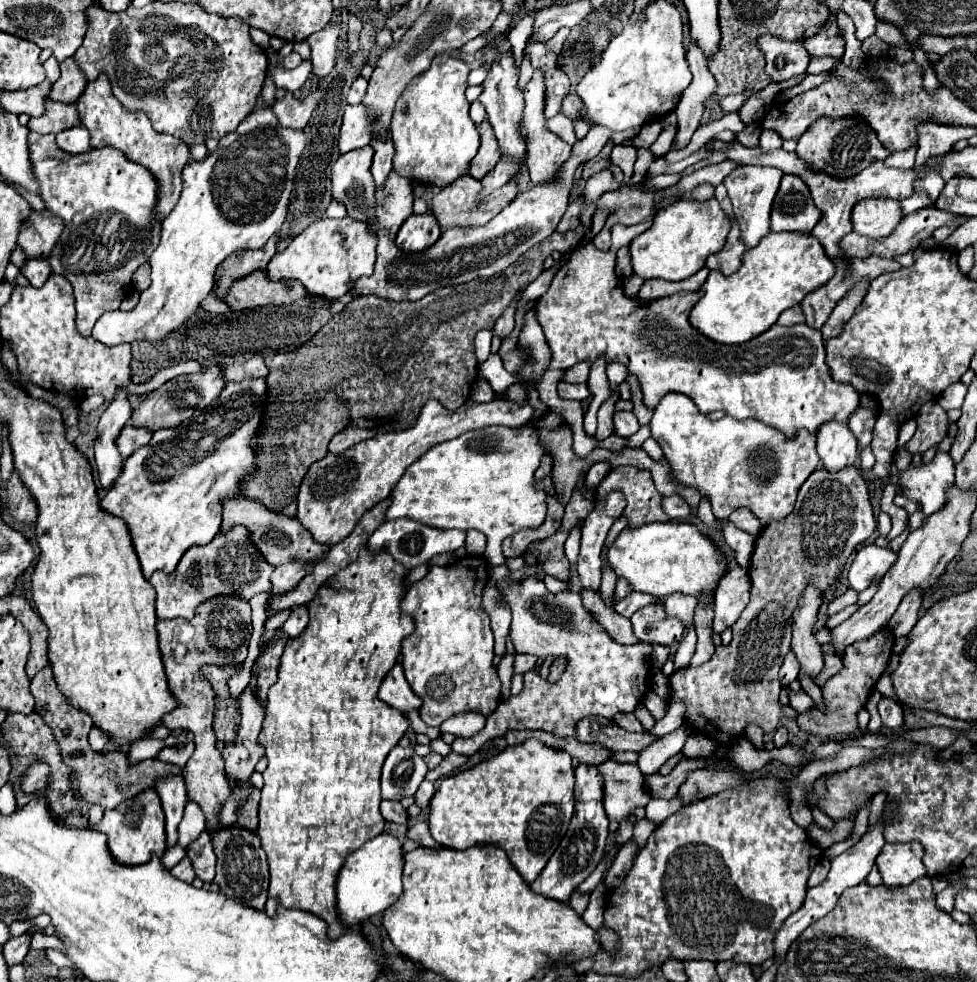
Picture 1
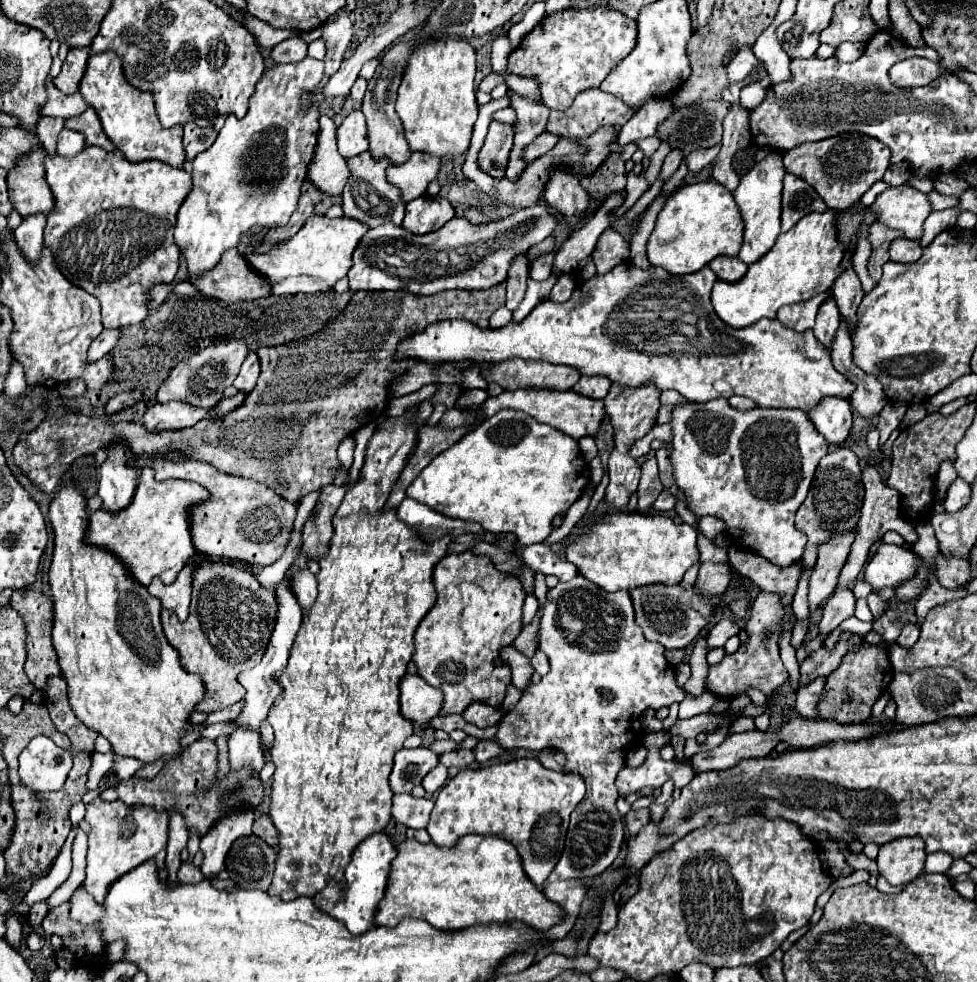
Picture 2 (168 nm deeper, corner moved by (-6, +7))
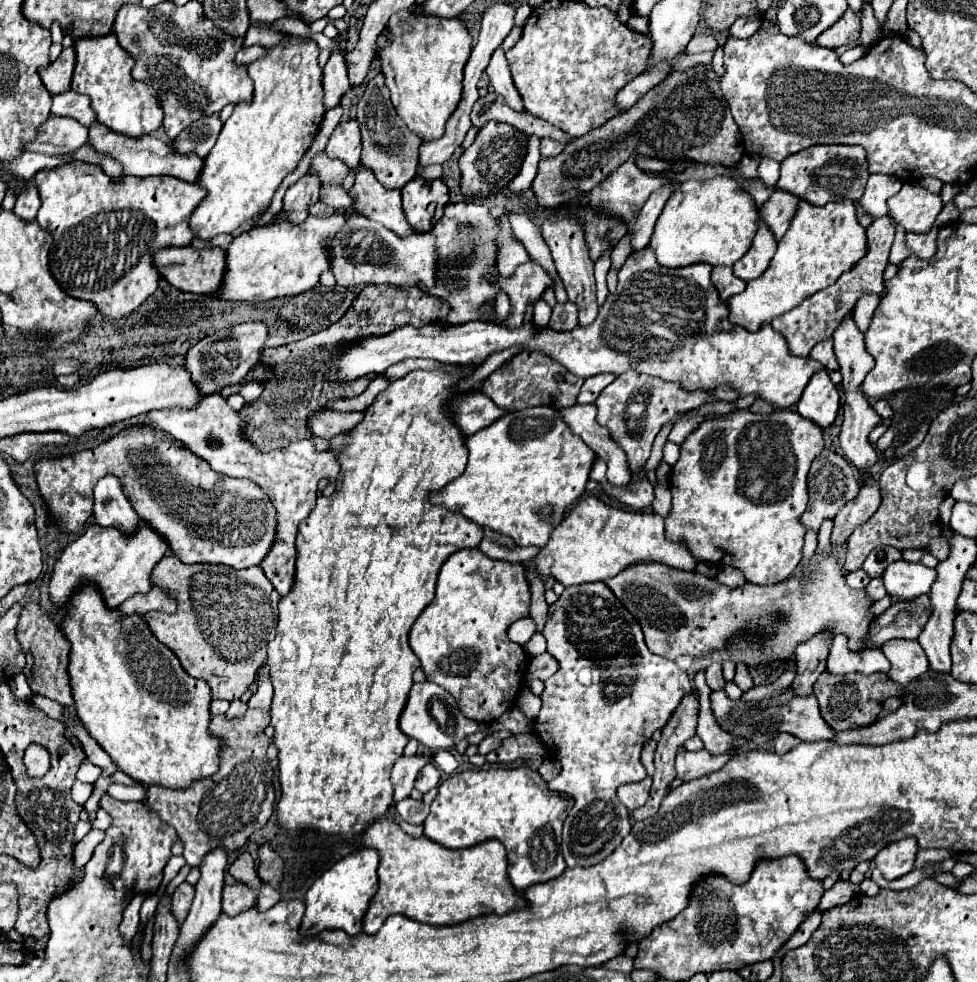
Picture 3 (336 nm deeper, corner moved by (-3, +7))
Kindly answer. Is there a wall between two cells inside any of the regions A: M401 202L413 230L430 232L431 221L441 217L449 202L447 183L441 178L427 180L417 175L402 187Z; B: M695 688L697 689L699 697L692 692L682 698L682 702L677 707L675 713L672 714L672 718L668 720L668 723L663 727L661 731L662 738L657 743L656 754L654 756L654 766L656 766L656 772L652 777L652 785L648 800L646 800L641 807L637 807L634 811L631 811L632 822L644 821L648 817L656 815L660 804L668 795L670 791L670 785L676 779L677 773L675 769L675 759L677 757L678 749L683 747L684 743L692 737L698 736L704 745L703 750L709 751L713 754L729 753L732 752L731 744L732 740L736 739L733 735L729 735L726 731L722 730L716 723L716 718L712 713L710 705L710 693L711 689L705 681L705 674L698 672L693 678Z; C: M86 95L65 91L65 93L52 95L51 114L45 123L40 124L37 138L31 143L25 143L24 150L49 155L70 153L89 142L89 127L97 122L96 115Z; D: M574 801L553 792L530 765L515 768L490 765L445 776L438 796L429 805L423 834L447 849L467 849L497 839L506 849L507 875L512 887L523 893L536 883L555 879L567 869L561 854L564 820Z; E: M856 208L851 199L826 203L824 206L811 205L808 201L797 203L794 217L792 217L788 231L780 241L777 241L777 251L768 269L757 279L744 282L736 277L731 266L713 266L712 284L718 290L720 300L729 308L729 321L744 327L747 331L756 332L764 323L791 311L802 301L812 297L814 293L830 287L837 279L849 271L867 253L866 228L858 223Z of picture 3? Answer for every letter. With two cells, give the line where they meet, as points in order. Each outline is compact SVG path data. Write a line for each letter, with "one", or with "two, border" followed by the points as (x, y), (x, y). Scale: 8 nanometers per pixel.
A: one
B: two, border (698, 697), (697, 716), (696, 735)
C: two, border (50, 114), (70, 116), (88, 128)
D: one
E: two, border (746, 282), (743, 289), (733, 294), (726, 301), (727, 303)

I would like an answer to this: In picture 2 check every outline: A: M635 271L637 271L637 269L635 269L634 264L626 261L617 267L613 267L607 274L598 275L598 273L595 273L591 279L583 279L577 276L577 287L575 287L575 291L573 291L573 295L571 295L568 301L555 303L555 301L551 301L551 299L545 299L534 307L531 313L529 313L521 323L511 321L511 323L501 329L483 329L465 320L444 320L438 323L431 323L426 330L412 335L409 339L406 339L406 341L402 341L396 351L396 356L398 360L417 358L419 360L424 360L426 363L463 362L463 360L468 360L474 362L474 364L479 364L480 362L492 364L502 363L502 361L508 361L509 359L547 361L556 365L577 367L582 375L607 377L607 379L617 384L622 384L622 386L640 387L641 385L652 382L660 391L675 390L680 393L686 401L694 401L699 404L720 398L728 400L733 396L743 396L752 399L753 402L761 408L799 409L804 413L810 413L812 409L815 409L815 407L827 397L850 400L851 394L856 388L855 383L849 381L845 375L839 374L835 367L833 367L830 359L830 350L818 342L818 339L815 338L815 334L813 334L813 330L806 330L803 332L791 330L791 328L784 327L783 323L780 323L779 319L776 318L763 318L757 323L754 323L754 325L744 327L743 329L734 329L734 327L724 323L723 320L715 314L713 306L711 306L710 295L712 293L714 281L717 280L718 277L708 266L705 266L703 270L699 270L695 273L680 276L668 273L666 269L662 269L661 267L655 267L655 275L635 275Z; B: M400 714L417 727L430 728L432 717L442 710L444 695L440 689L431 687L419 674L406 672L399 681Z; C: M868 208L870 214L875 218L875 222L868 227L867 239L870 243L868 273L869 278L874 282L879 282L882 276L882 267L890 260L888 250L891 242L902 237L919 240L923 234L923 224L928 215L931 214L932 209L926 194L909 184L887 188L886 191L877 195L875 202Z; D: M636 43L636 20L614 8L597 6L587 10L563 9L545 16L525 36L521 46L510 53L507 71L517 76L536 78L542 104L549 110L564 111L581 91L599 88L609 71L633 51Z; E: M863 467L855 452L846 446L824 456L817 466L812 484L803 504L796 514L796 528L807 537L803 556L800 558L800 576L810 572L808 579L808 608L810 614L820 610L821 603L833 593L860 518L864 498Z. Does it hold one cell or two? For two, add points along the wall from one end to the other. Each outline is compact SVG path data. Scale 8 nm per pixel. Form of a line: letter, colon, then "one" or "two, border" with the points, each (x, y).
A: one
B: one
C: two, border (875, 221), (899, 230), (903, 236)
D: one
E: two, border (853, 529), (832, 534), (817, 549), (816, 559), (811, 572)

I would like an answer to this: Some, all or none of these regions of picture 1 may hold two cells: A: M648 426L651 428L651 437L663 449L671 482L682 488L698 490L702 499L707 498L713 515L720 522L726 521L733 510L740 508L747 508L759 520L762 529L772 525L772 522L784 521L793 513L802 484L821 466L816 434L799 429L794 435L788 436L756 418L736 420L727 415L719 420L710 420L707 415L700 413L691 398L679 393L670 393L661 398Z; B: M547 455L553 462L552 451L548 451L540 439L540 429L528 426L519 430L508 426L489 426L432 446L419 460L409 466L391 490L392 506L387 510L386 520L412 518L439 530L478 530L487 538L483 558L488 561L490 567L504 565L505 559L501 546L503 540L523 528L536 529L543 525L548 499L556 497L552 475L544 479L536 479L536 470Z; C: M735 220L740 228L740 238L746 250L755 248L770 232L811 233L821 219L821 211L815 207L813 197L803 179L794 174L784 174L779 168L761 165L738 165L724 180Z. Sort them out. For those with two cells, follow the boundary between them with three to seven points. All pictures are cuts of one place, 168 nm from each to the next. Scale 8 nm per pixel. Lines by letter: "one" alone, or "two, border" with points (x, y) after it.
A: one
B: one
C: two, border (784, 174), (781, 177), (772, 201), (769, 216), (771, 231)

